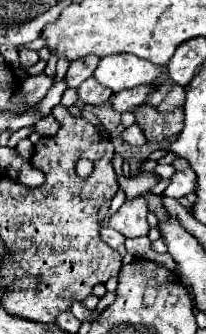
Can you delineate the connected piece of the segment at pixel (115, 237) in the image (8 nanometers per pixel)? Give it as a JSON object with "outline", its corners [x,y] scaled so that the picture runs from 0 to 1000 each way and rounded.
{"outline":[[[495,680],[495,686],[485,686],[485,704],[495,704],[495,716],[505,716],[544,746],[563,746],[573,734],[602,728],[602,704],[583,704],[573,692],[553,692],[553,686],[534,686],[534,680],[524,680],[524,686]]]}

